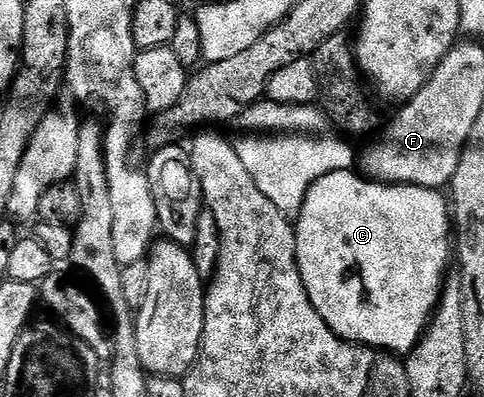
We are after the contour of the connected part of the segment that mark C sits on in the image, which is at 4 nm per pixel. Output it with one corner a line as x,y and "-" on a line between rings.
357,171
333,172
324,174
308,190
304,198
304,206
298,212
294,224
294,237
296,238
296,262
300,270
300,278
308,290
308,298
312,306
328,322
328,326
341,340
349,344
362,344
366,348
377,348
379,352
391,354
409,354
426,332
430,318
438,307
438,295
442,292
442,281
448,275
446,267
452,264
452,208
447,197
436,188
421,188
411,184
380,184

